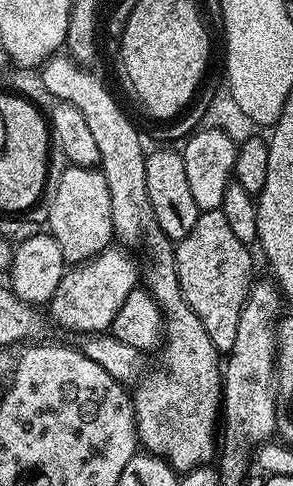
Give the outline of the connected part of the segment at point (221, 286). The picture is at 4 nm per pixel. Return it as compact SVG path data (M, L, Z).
M215 208L201 212L198 222L194 222L194 230L190 230L186 238L175 241L174 251L178 286L182 286L190 310L198 314L217 352L231 352L234 337L238 335L238 318L242 318L242 308L254 283L249 245L238 242L238 237L226 222L226 214Z

